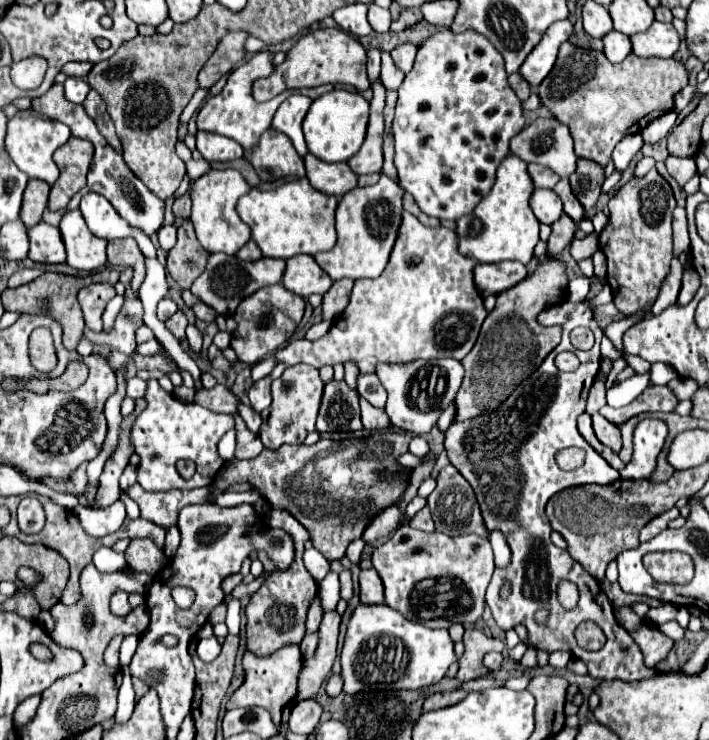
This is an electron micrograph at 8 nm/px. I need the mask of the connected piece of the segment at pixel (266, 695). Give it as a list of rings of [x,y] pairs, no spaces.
[[[284,646],[266,658],[258,658],[258,656],[252,656],[250,652],[246,652],[242,658],[242,666],[246,672],[244,682],[230,696],[226,708],[232,710],[232,708],[240,708],[240,706],[262,706],[262,708],[268,708],[272,712],[272,718],[276,720],[276,724],[280,724],[282,708],[288,702],[292,702],[298,694],[298,674],[302,670],[302,664],[304,664],[304,660],[302,660],[302,652],[298,646]]]

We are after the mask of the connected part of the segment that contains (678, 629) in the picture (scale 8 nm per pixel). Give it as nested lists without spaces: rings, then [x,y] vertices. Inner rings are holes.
[[[672,620],[672,622],[662,624],[662,626],[660,626],[660,632],[662,632],[662,634],[666,634],[668,638],[672,638],[674,642],[678,642],[678,640],[682,640],[682,638],[684,638],[684,632],[686,632],[686,630],[684,630],[676,620]]]

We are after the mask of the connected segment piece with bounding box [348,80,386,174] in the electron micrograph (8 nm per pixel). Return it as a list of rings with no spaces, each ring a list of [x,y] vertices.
[[[378,80],[378,84],[372,84],[374,98],[370,102],[370,122],[368,122],[368,134],[364,140],[364,146],[356,156],[348,160],[348,166],[356,174],[372,174],[382,170],[382,140],[384,140],[384,84]]]

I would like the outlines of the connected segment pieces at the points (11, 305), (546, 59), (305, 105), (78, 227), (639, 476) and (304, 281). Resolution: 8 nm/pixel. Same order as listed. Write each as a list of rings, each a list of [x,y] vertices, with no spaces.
[[[102,270],[102,272],[96,272],[96,274],[90,274],[90,276],[66,276],[66,274],[58,274],[58,272],[48,272],[48,276],[40,276],[28,284],[22,284],[18,288],[6,288],[2,292],[2,302],[4,302],[4,308],[6,310],[12,310],[12,312],[42,312],[44,308],[44,302],[50,302],[50,308],[48,308],[48,314],[60,322],[62,330],[64,330],[64,346],[68,350],[76,350],[78,342],[82,340],[84,336],[84,318],[82,318],[82,308],[76,300],[76,294],[80,288],[92,284],[92,282],[108,282],[108,284],[116,284],[118,282],[118,272],[116,270]]]
[[[568,18],[560,20],[548,28],[540,44],[528,54],[526,62],[520,68],[520,74],[530,82],[532,88],[538,88],[540,82],[550,74],[556,62],[560,44],[566,42],[572,36],[572,32],[574,32],[574,24]]]
[[[294,94],[288,100],[284,100],[274,114],[274,128],[278,132],[284,132],[292,140],[292,144],[300,156],[304,156],[308,152],[306,140],[302,134],[302,120],[304,120],[310,104],[312,104],[312,100],[308,96]]]
[[[70,210],[64,214],[60,222],[60,232],[66,244],[66,254],[68,254],[66,262],[72,268],[92,272],[106,264],[106,244],[108,242],[104,238],[94,236],[88,230],[78,210]]]
[[[646,418],[638,422],[634,430],[634,454],[632,460],[620,470],[624,480],[652,480],[657,454],[663,449],[668,428],[665,422]]]
[[[300,254],[288,260],[282,284],[290,292],[306,298],[310,294],[324,294],[332,286],[332,278],[316,264],[314,256]]]

